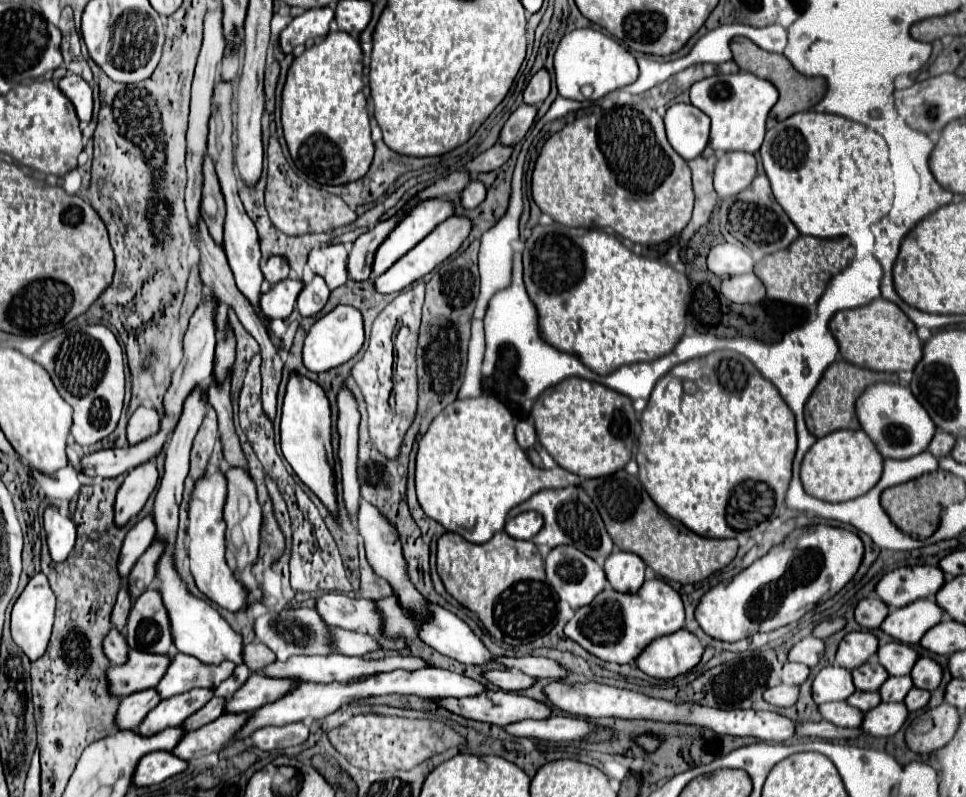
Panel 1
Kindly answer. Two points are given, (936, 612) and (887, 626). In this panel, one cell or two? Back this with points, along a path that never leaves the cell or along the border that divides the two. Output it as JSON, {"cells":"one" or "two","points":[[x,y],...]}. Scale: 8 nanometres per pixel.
{"cells":"one","points":[[908,612],[896,623]]}

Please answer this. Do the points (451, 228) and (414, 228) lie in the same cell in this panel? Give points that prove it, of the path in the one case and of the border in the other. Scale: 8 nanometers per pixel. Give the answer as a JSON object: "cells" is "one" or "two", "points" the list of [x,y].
{"cells":"two","points":[[376,277],[388,271],[400,257],[403,257],[410,249],[416,247],[440,223],[454,215]]}

